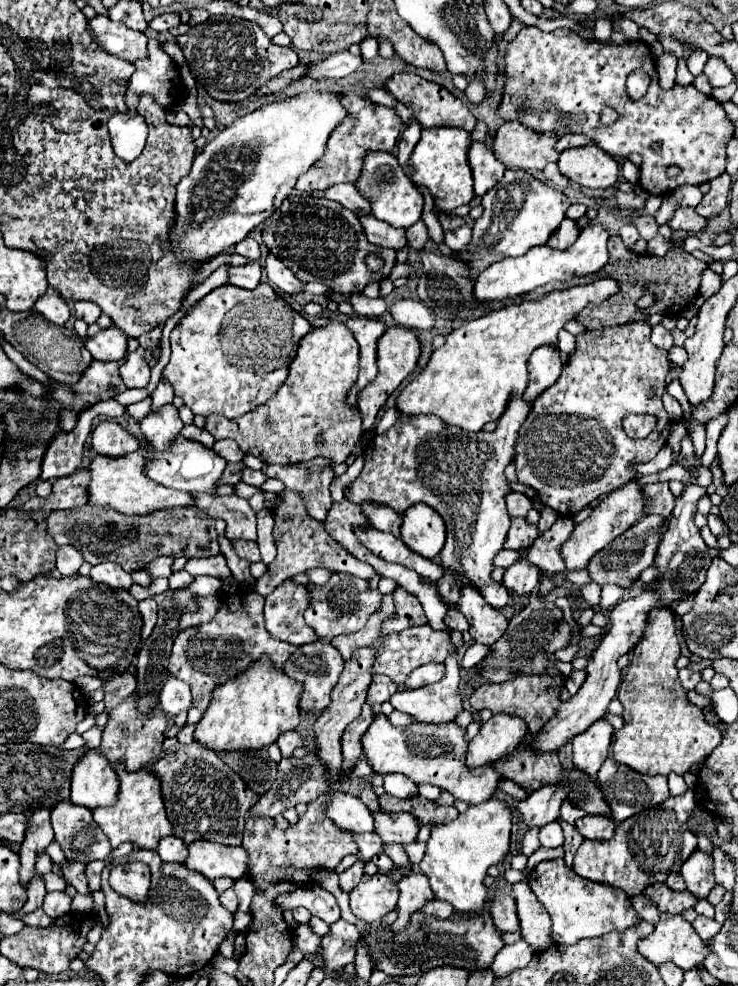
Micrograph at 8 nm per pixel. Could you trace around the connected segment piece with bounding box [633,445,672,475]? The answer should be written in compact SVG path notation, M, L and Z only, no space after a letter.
M665 445L649 462L646 463L633 463L633 469L637 473L650 475L658 473L672 464L672 450L668 445Z

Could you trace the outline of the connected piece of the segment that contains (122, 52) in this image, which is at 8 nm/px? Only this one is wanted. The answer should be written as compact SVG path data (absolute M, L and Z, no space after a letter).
M95 16L89 20L89 26L105 52L115 54L127 62L147 58L147 36L143 32L135 32L125 24L115 24L107 20L107 16Z

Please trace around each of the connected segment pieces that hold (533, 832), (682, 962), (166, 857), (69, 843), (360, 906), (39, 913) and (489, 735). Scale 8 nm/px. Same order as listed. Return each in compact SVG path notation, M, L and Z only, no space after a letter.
M531 828L531 830L525 834L523 844L521 844L521 852L523 852L525 856L531 856L531 854L541 846L541 844L539 844L537 834L539 834L539 830L537 830L537 828Z
M661 916L655 930L639 940L639 954L655 966L675 962L681 970L691 970L707 956L707 944L695 936L693 926L679 916Z
M165 836L159 840L157 854L163 862L183 862L187 858L187 846L177 836Z
M59 802L51 810L51 824L55 830L55 840L61 844L67 858L85 864L91 860L109 858L109 838L95 824L89 808Z
M373 874L363 876L355 890L349 892L349 898L351 912L357 918L365 922L375 922L397 908L399 888L387 874Z
M37 908L35 912L29 912L29 914L25 914L21 920L23 920L27 926L35 926L35 928L51 924L51 918L49 918L49 916L43 912L43 908Z
M493 714L487 722L483 722L479 734L469 742L467 766L479 768L487 762L495 762L497 758L511 754L525 738L525 732L527 724L523 718Z

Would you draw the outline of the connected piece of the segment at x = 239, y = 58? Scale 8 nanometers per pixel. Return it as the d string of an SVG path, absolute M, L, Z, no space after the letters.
M225 18L221 22L207 20L197 24L187 34L177 36L177 44L183 50L195 82L219 102L243 102L265 82L299 64L297 54L289 46L275 46L255 22L241 18Z

